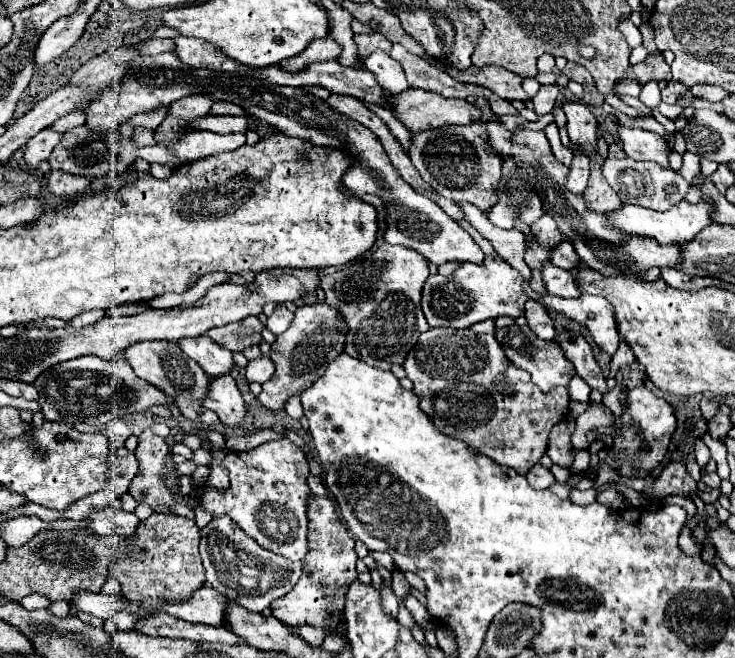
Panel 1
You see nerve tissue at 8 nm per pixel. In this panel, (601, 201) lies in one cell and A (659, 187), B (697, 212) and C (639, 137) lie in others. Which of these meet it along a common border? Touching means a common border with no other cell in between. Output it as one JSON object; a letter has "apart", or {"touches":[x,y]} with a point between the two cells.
{"A":{"touches":[608,182]},"B":{"touches":[613,209]},"C":"apart"}

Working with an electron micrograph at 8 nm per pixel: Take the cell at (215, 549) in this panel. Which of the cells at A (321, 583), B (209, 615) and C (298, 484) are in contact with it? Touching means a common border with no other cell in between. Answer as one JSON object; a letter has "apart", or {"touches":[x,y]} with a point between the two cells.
{"A":{"touches":[278,597]},"B":{"touches":[217,591]},"C":{"touches":[255,540]}}

